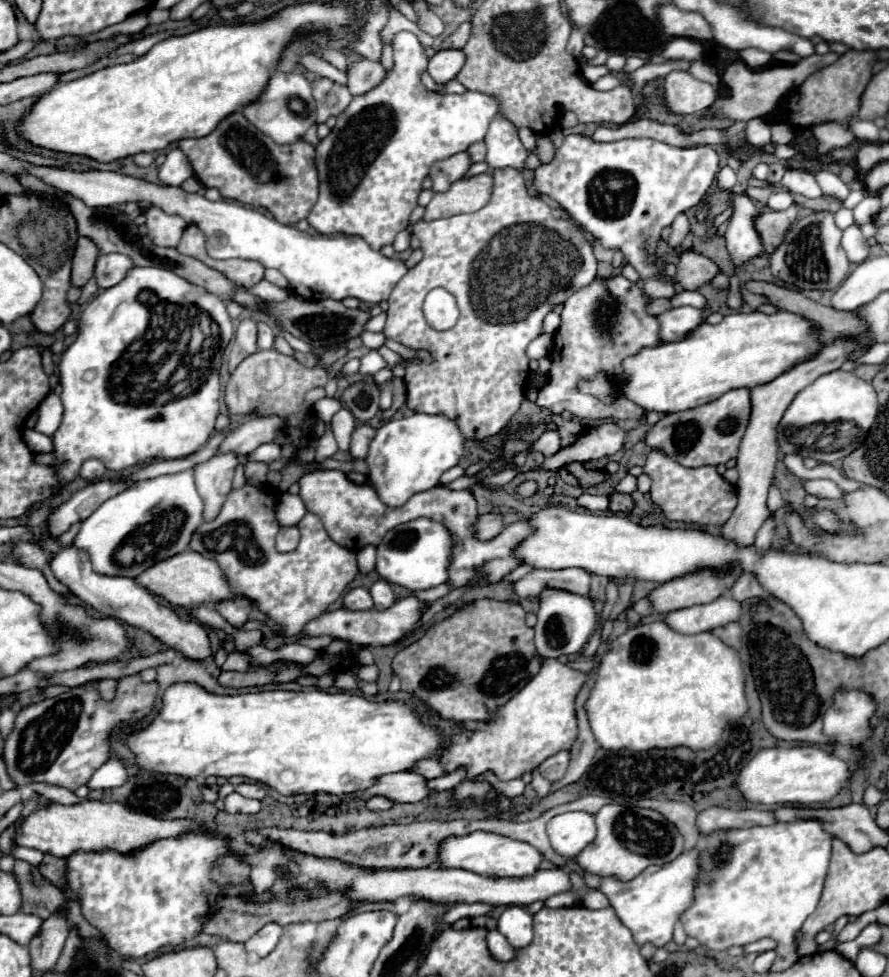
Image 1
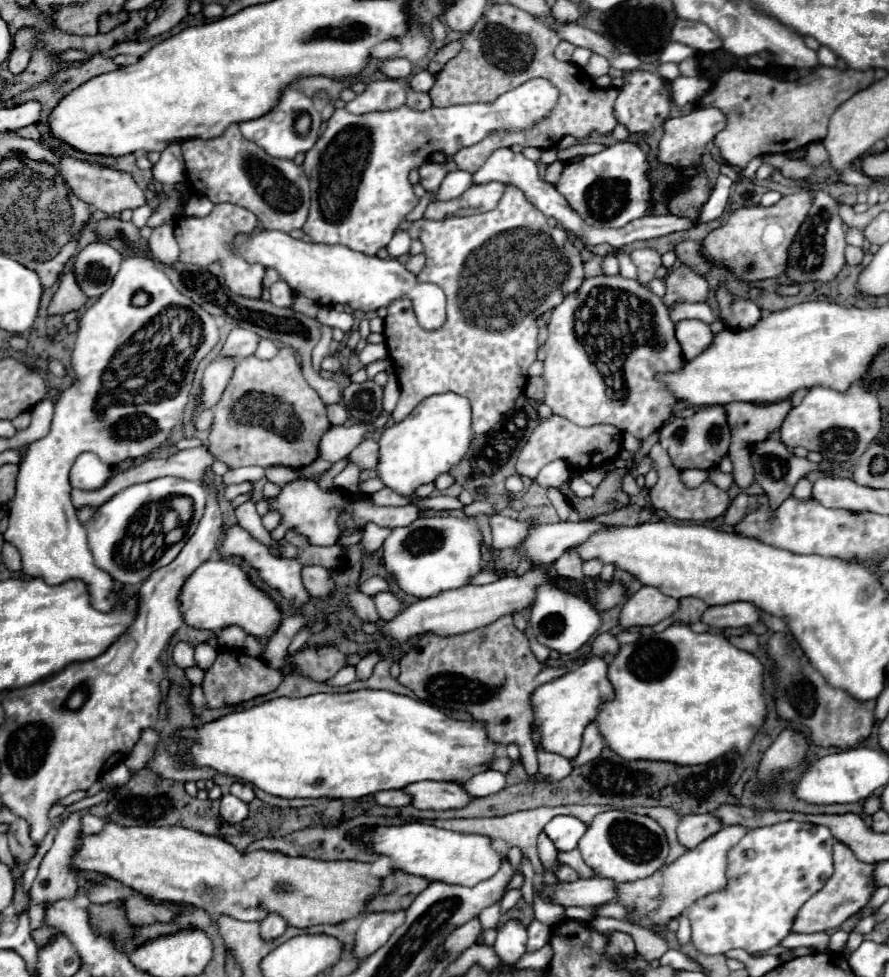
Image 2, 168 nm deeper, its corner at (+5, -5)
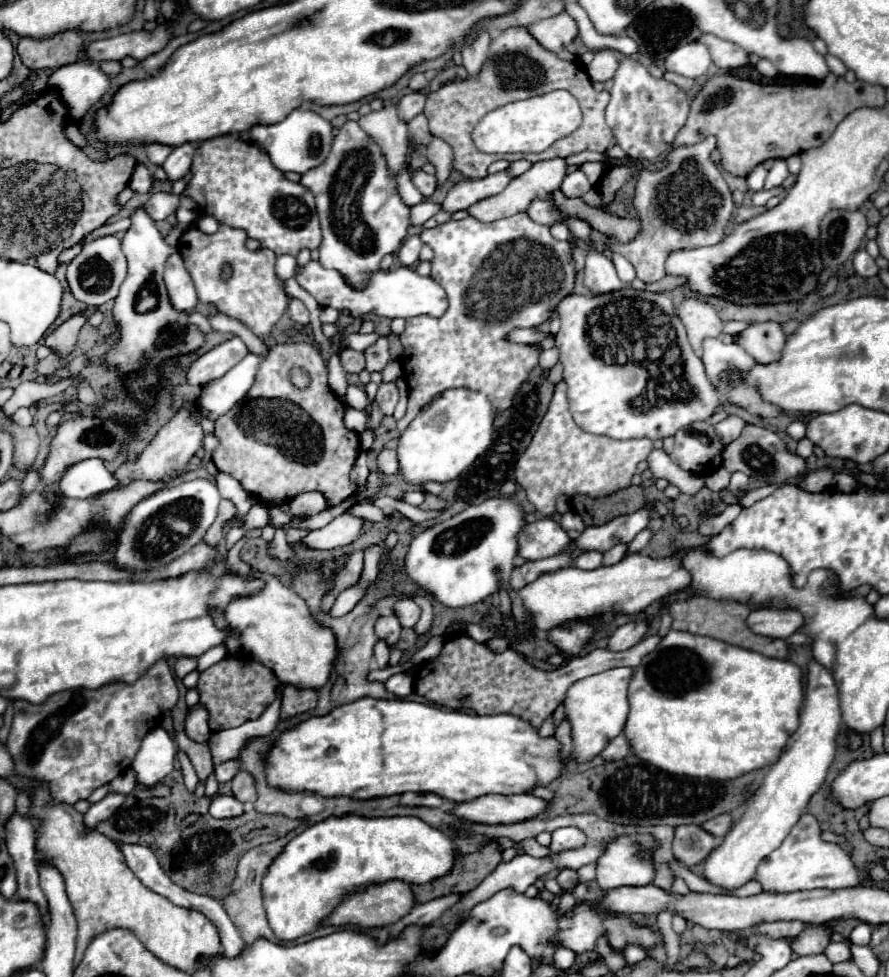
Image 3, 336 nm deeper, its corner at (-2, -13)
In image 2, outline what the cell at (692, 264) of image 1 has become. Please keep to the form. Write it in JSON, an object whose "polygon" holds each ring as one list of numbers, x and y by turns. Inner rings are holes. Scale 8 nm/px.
{"polygon":[[680,265,666,275,666,305,680,301,706,301,708,281,702,275,696,275,688,265]]}

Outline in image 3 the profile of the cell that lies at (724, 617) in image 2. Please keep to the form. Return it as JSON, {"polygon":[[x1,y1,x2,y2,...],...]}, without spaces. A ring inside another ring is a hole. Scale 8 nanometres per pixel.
{"polygon":[[759,609,753,611,747,619,747,625,765,637,773,639,787,639,793,633,797,633,803,627,805,619,799,611,795,609]]}

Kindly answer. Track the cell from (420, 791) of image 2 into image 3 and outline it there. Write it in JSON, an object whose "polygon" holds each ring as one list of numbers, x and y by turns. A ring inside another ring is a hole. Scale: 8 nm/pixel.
{"polygon":[[483,795,467,803,459,803,453,813,461,819,489,825,507,825,535,819,547,811,549,803,535,795]]}

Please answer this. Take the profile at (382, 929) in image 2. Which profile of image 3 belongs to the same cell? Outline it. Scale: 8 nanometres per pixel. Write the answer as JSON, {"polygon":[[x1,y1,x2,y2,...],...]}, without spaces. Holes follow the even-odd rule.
{"polygon":[[445,895,427,903,417,903,409,915,405,915,401,921,389,927,389,937,399,935,407,925,419,925,419,927,431,925,435,919,439,919,439,915,443,915,443,911,447,911,447,907,453,907,457,901,459,895]]}

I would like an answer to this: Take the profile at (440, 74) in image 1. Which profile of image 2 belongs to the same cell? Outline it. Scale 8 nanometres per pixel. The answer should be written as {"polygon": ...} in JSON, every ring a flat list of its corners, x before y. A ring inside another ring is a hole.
{"polygon":[[422,69,418,71,416,75,410,77,408,85,416,91,430,91,432,89,432,83,436,83,436,73,430,73,428,69]]}

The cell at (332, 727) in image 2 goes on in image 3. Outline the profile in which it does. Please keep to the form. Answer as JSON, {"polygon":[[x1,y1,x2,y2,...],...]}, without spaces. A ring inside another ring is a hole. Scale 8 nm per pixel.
{"polygon":[[363,697,355,703,343,705,339,709,333,709,329,715,325,717,311,717,307,721,303,721,301,725,285,731,279,735,279,739,275,741,275,745,271,747,269,755,267,755,267,783,271,787,283,789,283,791,313,791,319,793,323,797,353,797,353,799,381,799,381,797,391,797,391,795,401,795,407,791,423,791,423,793,435,793,441,795,445,799,457,801,457,803,465,803,465,801,473,801,481,795,489,795,489,793,501,793,501,795,517,795,517,793,529,793,533,787,541,785,547,787,551,785,561,773,563,773,563,757,561,757,561,743,555,737,541,737,539,729,535,729,529,721,511,715,511,713,499,713,499,715,467,715,467,713,459,713,459,711,443,711,437,709,433,705,425,705,425,703,415,703,415,701,405,701,405,699,371,699,371,697]]}

